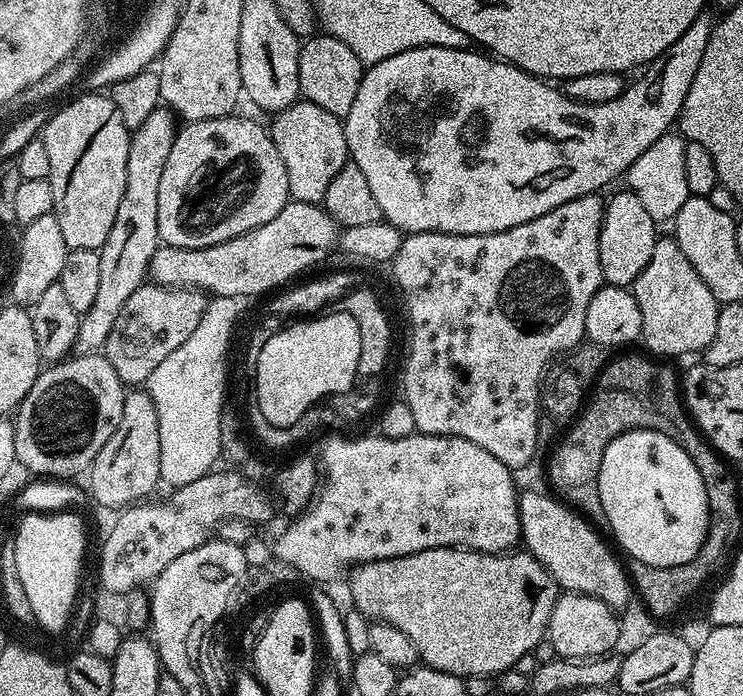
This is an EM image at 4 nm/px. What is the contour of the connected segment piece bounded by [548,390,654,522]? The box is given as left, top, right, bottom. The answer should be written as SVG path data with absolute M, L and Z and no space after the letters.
M615 390L603 391L596 397L591 397L587 407L577 415L571 427L563 433L559 443L551 449L552 457L548 460L548 480L556 487L555 495L563 498L575 511L592 522L604 520L596 475L602 466L602 454L606 446L623 432L629 432L631 428L651 425L652 416L654 417L653 409L639 396Z

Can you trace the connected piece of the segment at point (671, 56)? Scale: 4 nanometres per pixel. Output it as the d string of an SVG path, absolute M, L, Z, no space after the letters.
M705 10L690 22L690 30L682 34L674 46L667 48L657 60L652 61L639 73L636 81L629 83L624 92L614 102L587 104L572 100L555 83L539 76L531 76L526 70L509 64L483 51L468 48L443 48L442 46L426 46L406 50L402 54L394 54L394 58L386 58L386 62L371 65L365 71L362 82L358 86L358 95L354 97L354 106L350 106L350 114L343 117L346 146L351 163L362 170L370 190L374 193L380 207L380 215L389 224L399 228L405 234L413 232L449 232L455 236L473 236L474 234L494 234L505 232L514 226L522 226L522 222L530 222L534 218L542 218L550 210L570 202L574 198L582 198L599 193L599 188L607 186L611 180L625 175L628 167L635 162L642 150L650 150L658 138L669 135L668 128L680 119L680 111L686 102L686 94L690 94L690 82L694 82L694 74L698 74L698 65L702 63L702 54L706 54L706 42L714 27L714 16Z

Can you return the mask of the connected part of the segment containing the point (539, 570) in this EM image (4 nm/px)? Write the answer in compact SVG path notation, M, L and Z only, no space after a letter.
M431 548L430 550L418 550L418 554L399 556L398 558L386 558L366 562L351 569L352 576L352 600L354 608L367 617L369 621L398 626L410 642L414 642L416 655L427 667L434 670L442 670L446 674L454 674L461 678L468 676L496 676L507 668L512 668L524 655L532 654L540 640L545 639L548 631L548 619L556 605L558 585L556 579L532 556L527 550L513 550L511 552L472 552L469 548Z

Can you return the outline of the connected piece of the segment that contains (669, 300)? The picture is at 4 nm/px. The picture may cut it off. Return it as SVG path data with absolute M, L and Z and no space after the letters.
M661 235L654 246L654 254L650 254L650 262L646 262L646 270L642 270L642 274L638 274L638 278L630 285L630 290L634 294L634 298L638 302L638 310L642 310L642 344L649 348L647 351L656 358L668 358L664 356L684 356L687 352L703 353L708 347L710 338L714 338L714 326L718 322L718 314L721 305L716 303L714 294L710 294L710 290L706 286L706 282L702 282L702 278L698 278L698 270L694 270L694 266L690 266L690 258L686 258L686 254L682 254L682 246L678 246L678 242L671 235Z

